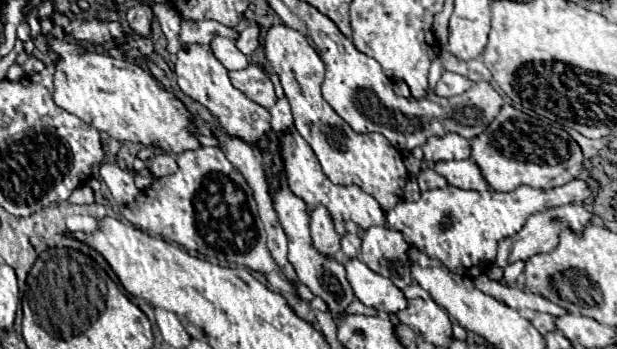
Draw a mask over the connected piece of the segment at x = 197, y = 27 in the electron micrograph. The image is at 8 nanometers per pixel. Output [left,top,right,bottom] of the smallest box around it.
[180,20,238,44]

